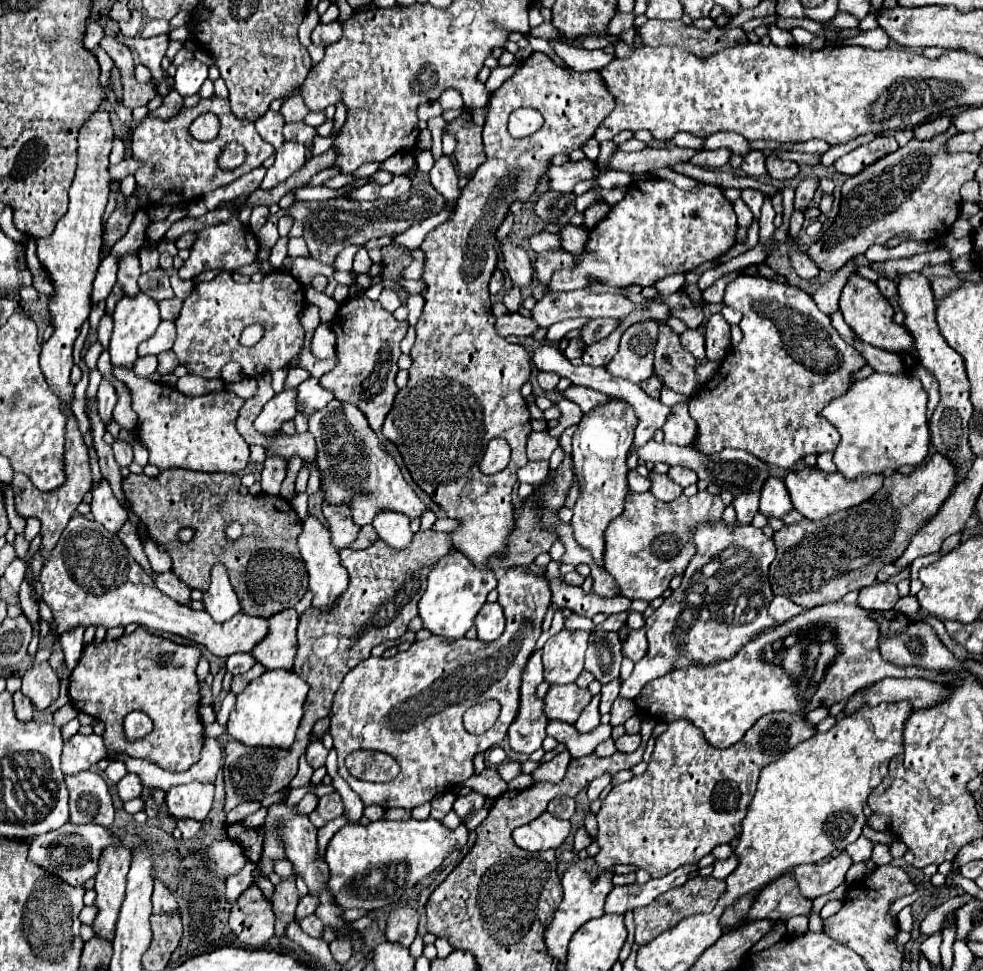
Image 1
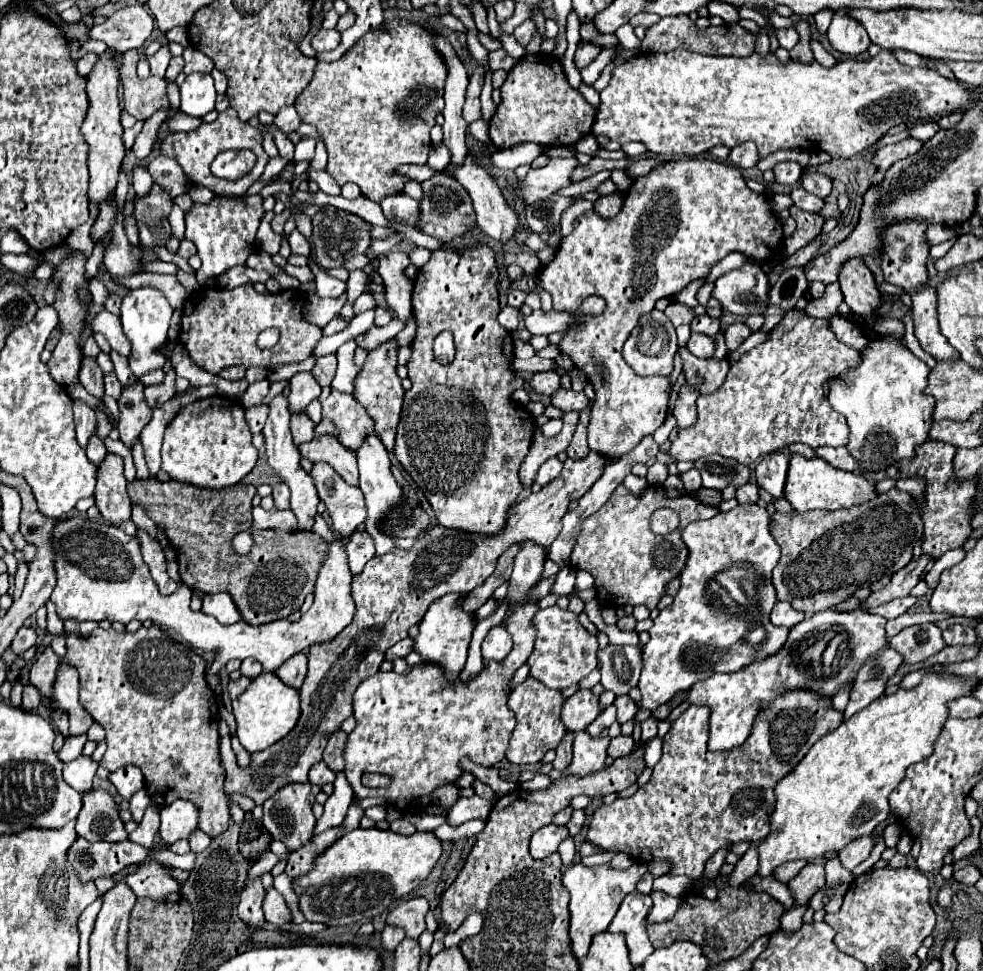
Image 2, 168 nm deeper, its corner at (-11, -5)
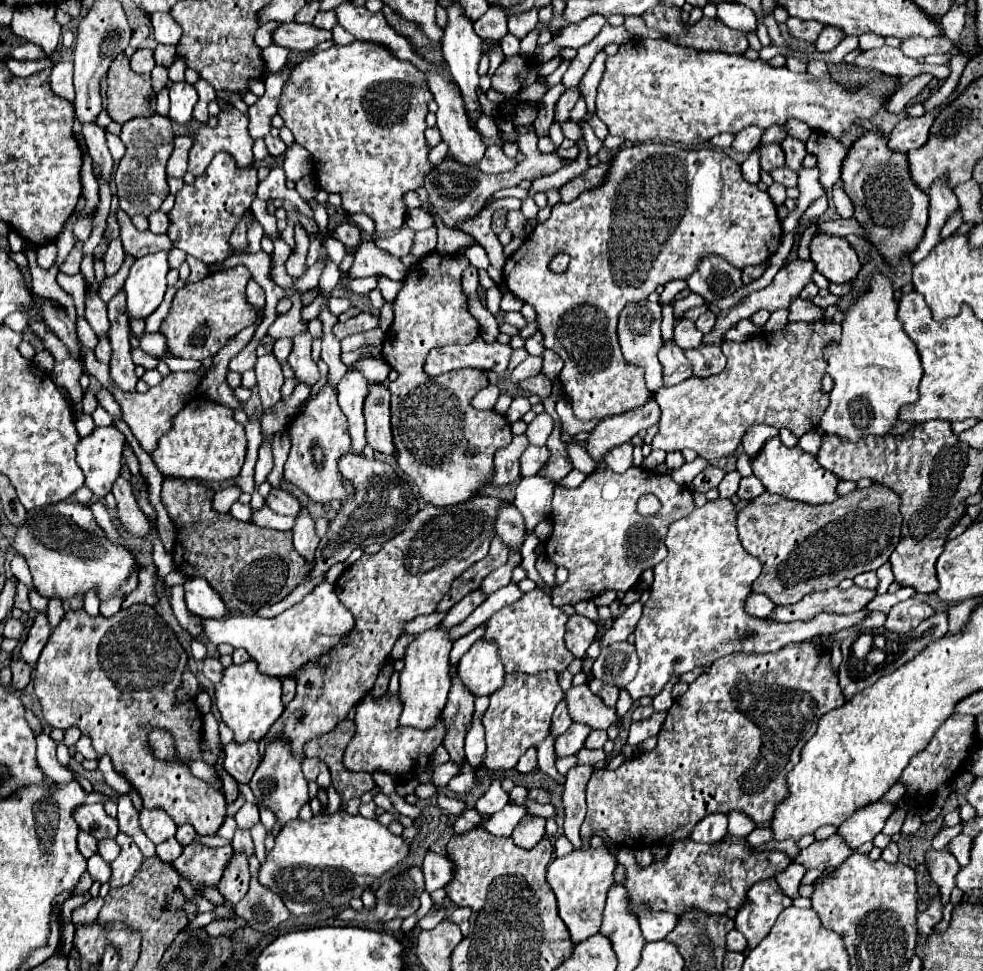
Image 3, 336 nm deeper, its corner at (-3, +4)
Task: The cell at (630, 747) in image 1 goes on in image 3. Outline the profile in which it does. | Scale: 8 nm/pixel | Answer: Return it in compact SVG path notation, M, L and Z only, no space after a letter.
M591 730L589 738L585 740L585 748L603 748L607 742L607 732L605 730Z

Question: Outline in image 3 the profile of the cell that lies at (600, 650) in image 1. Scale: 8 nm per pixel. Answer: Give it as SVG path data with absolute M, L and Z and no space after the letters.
M615 642L611 646L601 648L599 658L593 662L593 676L615 684L619 688L625 688L637 674L639 658L635 652L635 646L625 642Z

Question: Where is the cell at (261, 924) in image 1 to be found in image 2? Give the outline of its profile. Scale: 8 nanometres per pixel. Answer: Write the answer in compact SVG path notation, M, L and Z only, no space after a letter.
M259 877L249 879L245 883L245 887L241 889L241 901L237 905L237 911L239 911L239 919L245 925L261 925L261 923L265 923L263 909L261 909L263 897L265 897L265 889L263 889Z

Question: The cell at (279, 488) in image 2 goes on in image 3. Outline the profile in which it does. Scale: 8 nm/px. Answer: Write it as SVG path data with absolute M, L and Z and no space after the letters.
M271 488L269 496L265 498L267 506L277 512L277 514L285 514L285 516L297 516L297 510L301 508L299 500L295 496L291 496L287 490L283 488Z

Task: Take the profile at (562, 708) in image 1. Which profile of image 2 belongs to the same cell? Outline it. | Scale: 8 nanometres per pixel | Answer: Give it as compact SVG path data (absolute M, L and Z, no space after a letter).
M579 689L573 697L563 703L561 721L569 731L585 731L589 723L593 723L601 713L599 697L595 697L587 689Z

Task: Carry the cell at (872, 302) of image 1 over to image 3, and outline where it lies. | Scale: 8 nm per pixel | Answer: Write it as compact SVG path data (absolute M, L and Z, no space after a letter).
M817 234L811 240L811 260L829 282L849 284L857 278L861 262L845 238Z

